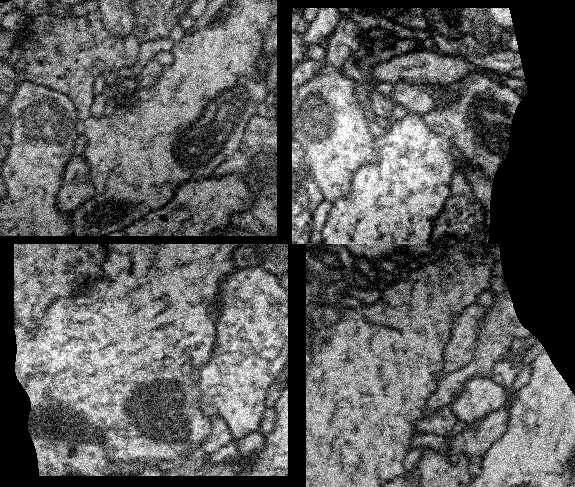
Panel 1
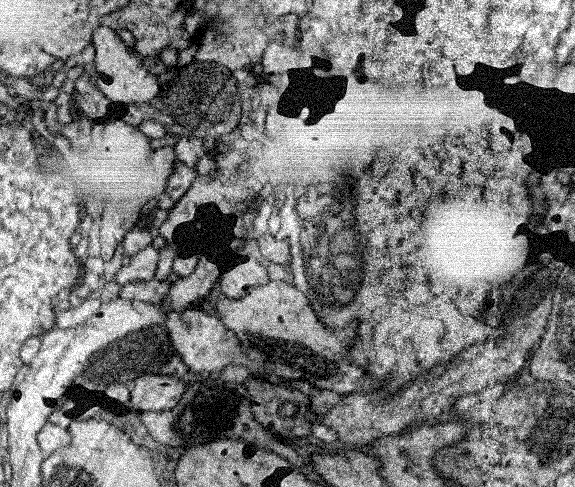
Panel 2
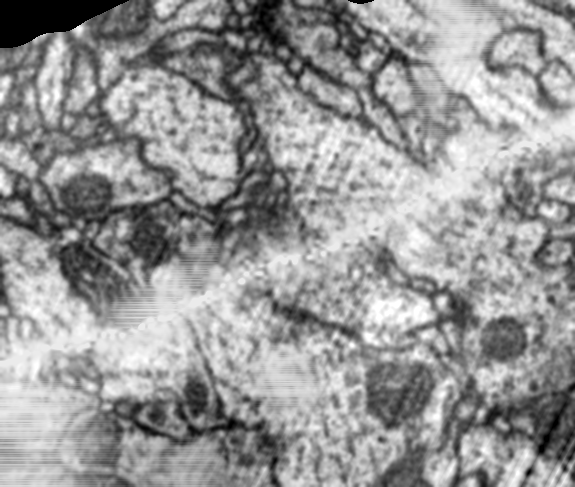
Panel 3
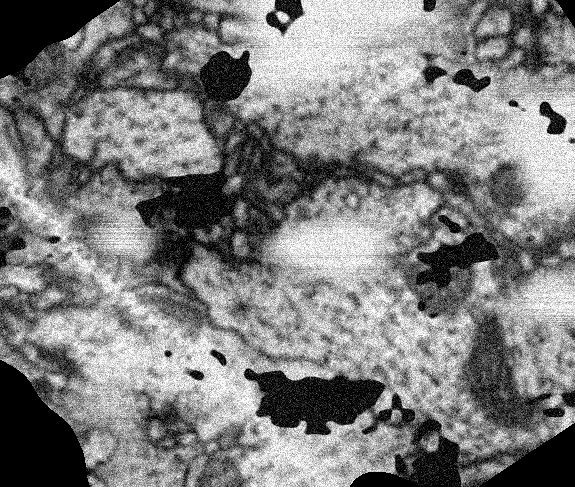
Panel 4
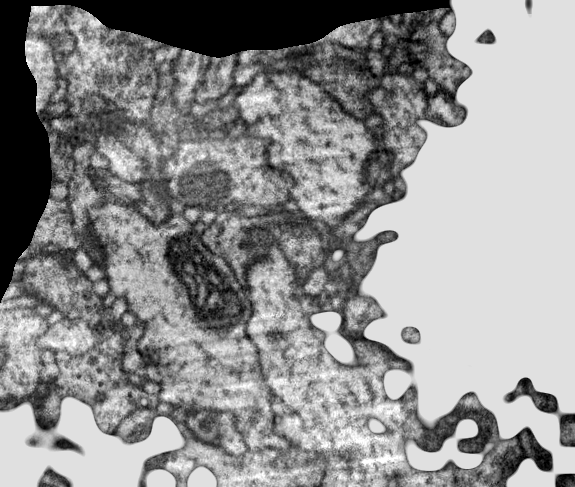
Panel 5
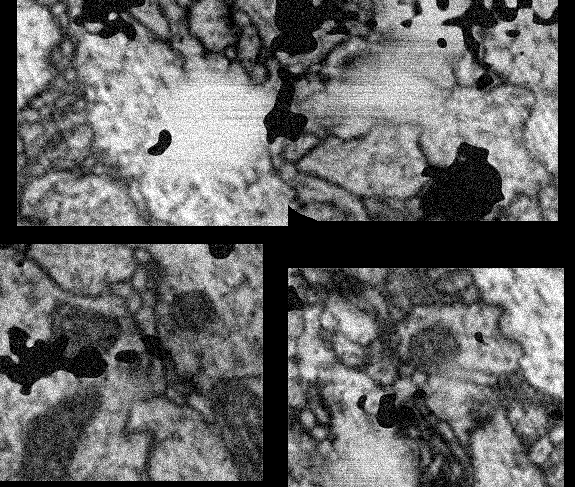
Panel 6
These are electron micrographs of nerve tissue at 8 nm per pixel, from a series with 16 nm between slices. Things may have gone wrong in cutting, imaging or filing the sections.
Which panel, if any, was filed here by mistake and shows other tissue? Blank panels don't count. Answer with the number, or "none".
2

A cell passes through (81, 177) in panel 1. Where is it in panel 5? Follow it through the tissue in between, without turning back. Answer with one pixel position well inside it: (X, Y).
(213, 428)

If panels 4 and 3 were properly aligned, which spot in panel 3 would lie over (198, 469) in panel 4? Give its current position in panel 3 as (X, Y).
(86, 420)

